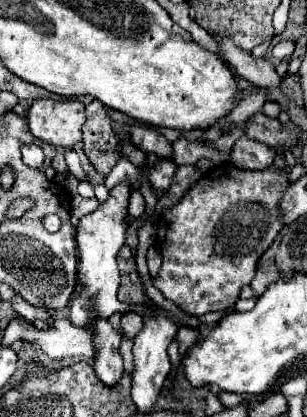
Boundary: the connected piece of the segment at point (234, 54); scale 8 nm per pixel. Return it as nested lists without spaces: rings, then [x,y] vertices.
[[[219,44],[223,58],[229,66],[235,68],[235,72],[249,80],[251,84],[257,84],[259,88],[267,90],[281,90],[283,78],[275,72],[269,60],[265,58],[253,58],[249,52],[241,52],[241,48],[233,48],[233,44]]]

